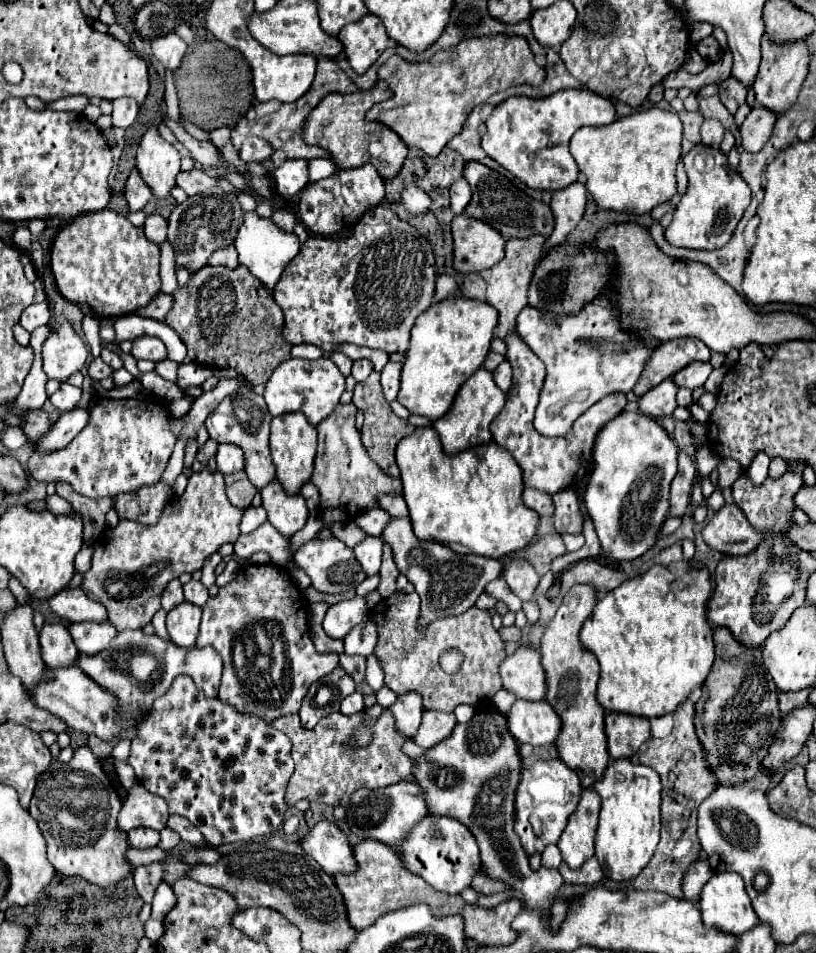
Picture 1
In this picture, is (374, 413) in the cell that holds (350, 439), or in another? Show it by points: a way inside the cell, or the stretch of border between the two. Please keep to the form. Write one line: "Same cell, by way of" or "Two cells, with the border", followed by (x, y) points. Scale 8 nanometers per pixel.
Two cells, with the border (360, 432), (363, 447), (367, 450), (370, 458), (379, 467), (382, 467), (383, 471), (387, 472), (387, 475), (400, 478)

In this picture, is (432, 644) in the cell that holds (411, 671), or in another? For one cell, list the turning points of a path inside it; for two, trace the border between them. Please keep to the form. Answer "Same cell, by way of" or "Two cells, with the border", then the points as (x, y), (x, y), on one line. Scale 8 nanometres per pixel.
Same cell, by way of (411, 660)

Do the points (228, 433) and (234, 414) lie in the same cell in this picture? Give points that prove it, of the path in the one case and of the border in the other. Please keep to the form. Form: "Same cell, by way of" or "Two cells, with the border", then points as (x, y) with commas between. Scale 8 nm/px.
Same cell, by way of (220, 423)

